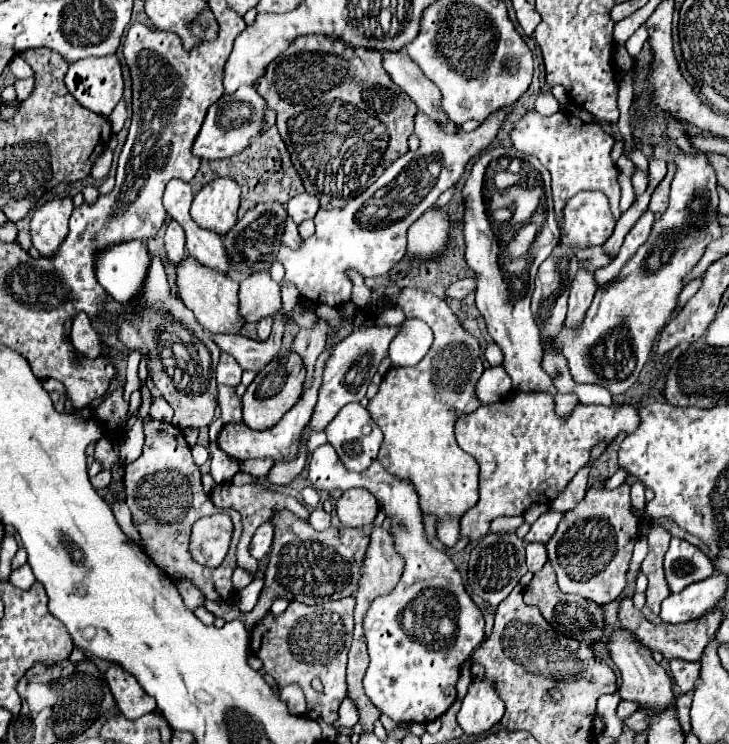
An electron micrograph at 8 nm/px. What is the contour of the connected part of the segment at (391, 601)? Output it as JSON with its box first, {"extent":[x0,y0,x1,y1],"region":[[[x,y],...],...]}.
{"extent":[310,444,484,722],"region":[[[322,444],[312,454],[310,466],[310,482],[318,492],[330,492],[330,490],[350,490],[350,488],[366,488],[370,490],[380,510],[386,514],[386,518],[392,520],[390,536],[394,540],[394,550],[404,560],[404,574],[398,582],[398,586],[388,594],[380,596],[372,602],[370,610],[364,616],[364,636],[368,644],[370,664],[364,676],[364,690],[368,698],[380,708],[382,714],[392,718],[394,722],[430,722],[440,718],[456,700],[456,682],[460,678],[460,666],[470,658],[472,650],[484,640],[484,616],[480,608],[472,602],[468,596],[462,576],[448,554],[436,550],[426,542],[424,528],[422,528],[422,514],[418,506],[418,492],[410,484],[410,480],[400,480],[394,474],[390,474],[380,460],[374,460],[370,468],[362,472],[348,470],[332,444]]]}

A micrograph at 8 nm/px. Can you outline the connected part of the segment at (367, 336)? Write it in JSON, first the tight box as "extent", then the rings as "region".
{"extent":[310,326,396,430],"region":[[[358,326],[358,328],[352,330],[350,336],[346,336],[336,346],[332,346],[330,356],[324,364],[324,372],[322,372],[318,402],[316,402],[316,408],[314,408],[314,414],[312,414],[312,424],[310,424],[312,428],[324,430],[328,420],[332,420],[332,416],[336,416],[336,412],[342,406],[346,406],[350,402],[360,402],[366,396],[366,388],[368,388],[372,376],[376,374],[380,360],[386,356],[388,344],[390,344],[394,334],[396,334],[394,326],[382,326],[382,328],[378,328],[378,326]]]}

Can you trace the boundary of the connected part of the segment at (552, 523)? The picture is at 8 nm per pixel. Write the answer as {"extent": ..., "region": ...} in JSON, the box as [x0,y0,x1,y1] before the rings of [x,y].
{"extent":[524,510,562,542],"region":[[[548,510],[548,512],[544,512],[532,526],[530,526],[530,532],[526,534],[526,538],[524,538],[524,542],[548,542],[552,536],[554,536],[554,532],[556,532],[556,526],[558,526],[558,522],[562,520],[562,512],[558,512],[558,510]]]}

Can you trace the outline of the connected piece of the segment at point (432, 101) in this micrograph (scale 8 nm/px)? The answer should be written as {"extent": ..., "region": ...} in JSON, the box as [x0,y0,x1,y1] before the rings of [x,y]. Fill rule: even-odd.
{"extent":[382,52,450,126],"region":[[[382,52],[382,56],[384,68],[394,84],[412,98],[418,110],[442,126],[448,124],[450,118],[442,110],[440,90],[436,90],[436,86],[424,76],[424,72],[420,72],[420,68],[416,68],[416,64],[412,64],[412,60],[408,60],[404,52]]]}

